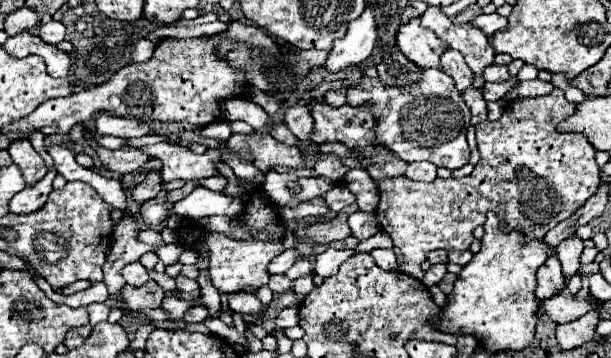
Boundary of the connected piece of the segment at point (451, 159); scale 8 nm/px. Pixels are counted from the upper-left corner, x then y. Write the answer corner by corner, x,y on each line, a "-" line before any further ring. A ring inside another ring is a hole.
424,70
418,82
404,88
386,86
380,78
360,76
346,90
346,104
370,104
376,122
376,144
388,148
404,162
426,160
436,164
438,168
456,170
470,160
470,148
466,142
466,130
470,126
468,106
462,94
454,88
452,78
442,70

